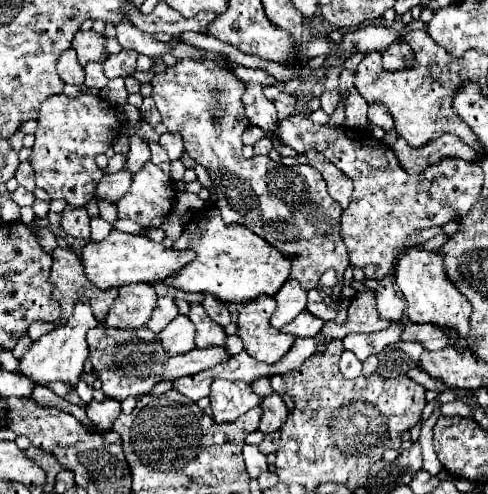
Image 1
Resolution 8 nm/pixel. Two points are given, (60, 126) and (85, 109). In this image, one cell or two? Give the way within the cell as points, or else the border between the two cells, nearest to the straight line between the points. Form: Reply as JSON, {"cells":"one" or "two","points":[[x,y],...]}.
{"cells":"one","points":[[83,115]]}

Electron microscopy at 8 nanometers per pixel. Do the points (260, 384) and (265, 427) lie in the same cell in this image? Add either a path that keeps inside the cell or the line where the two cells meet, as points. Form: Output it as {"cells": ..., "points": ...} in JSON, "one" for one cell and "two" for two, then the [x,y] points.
{"cells":"two","points":[[261,398],[265,398],[266,396],[272,396],[272,394],[274,394]]}

